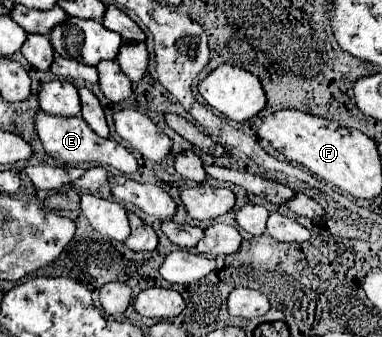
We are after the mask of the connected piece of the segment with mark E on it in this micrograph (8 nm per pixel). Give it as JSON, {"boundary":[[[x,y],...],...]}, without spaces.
{"boundary":[[[39,110],[35,116],[35,130],[37,130],[37,136],[39,136],[45,152],[49,156],[53,156],[55,160],[59,160],[61,164],[109,166],[123,174],[133,174],[137,170],[137,160],[125,146],[121,146],[119,142],[115,142],[111,138],[97,136],[81,116],[53,116],[53,114]]]}

